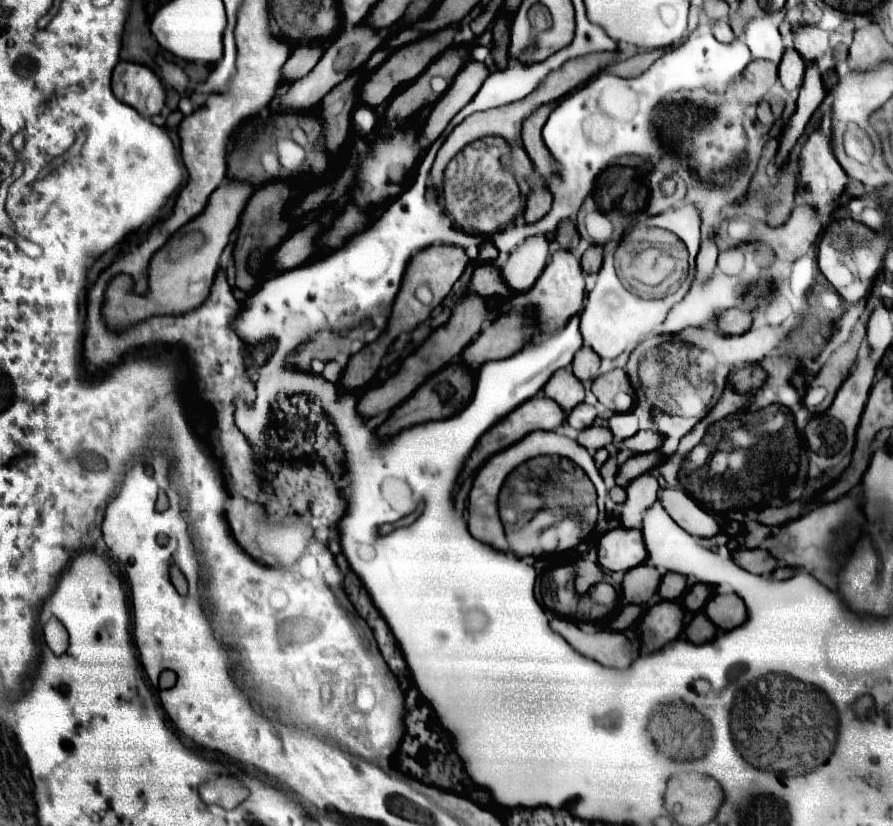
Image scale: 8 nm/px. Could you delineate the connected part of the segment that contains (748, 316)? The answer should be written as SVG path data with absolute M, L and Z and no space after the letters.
M745 306L745 308L735 308L735 310L725 310L723 314L719 314L719 318L715 320L717 330L727 334L727 336L737 336L737 334L745 334L751 324L753 324L753 312L755 306Z

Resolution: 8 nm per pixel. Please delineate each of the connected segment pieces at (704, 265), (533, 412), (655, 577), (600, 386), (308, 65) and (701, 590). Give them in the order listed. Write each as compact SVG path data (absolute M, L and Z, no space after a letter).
M705 238L701 242L701 250L697 254L697 278L703 280L703 278L709 278L713 274L713 268L715 268L715 262L717 262L717 244L715 244L715 238Z
M535 396L535 398L527 400L527 402L523 402L523 406L515 408L507 418L503 418L503 420L501 420L499 424L495 424L487 434L483 434L483 438L479 440L479 444L477 444L475 450L471 452L471 458L467 460L467 466L465 466L465 470L463 470L463 478L471 476L471 474L477 470L477 466L481 466L489 456L493 456L495 452L505 450L507 446L519 442L519 440L525 438L529 432L535 432L535 430L555 430L555 428L559 428L559 426L565 422L565 418L567 418L567 416L565 416L563 408L561 408L555 400L551 400L551 398L547 398L547 396Z
M639 564L627 570L623 578L623 596L631 604L649 604L657 594L662 576L649 564Z
M613 370L613 372L603 374L603 376L599 376L599 378L593 380L593 394L609 410L615 410L613 396L617 392L627 392L629 396L635 398L635 390L633 390L631 380L629 380L629 376L627 376L625 370Z
M321 44L297 46L291 54L291 58L287 60L287 66L283 68L283 80L285 82L295 82L295 80L303 78L307 72L313 70L313 66L319 62L321 54L323 54Z
M693 584L689 588L689 592L685 594L685 598L683 598L683 606L687 610L697 612L697 610L701 610L705 606L707 598L711 596L711 592L713 592L713 586L711 584Z

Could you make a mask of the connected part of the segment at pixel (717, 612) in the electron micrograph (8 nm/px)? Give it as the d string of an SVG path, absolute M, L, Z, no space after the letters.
M717 594L705 606L711 622L723 630L733 630L747 620L745 602L737 594Z

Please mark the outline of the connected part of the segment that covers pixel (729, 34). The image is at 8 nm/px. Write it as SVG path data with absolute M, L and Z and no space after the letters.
M725 20L715 23L712 31L719 42L731 42L733 40L733 30L729 28L729 24Z

